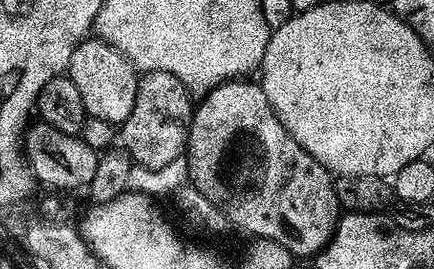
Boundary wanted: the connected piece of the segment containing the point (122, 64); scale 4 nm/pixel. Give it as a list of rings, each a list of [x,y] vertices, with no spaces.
[[[85,39],[70,55],[66,76],[78,87],[84,112],[111,123],[122,123],[130,115],[136,98],[137,70],[114,47],[99,39]]]

